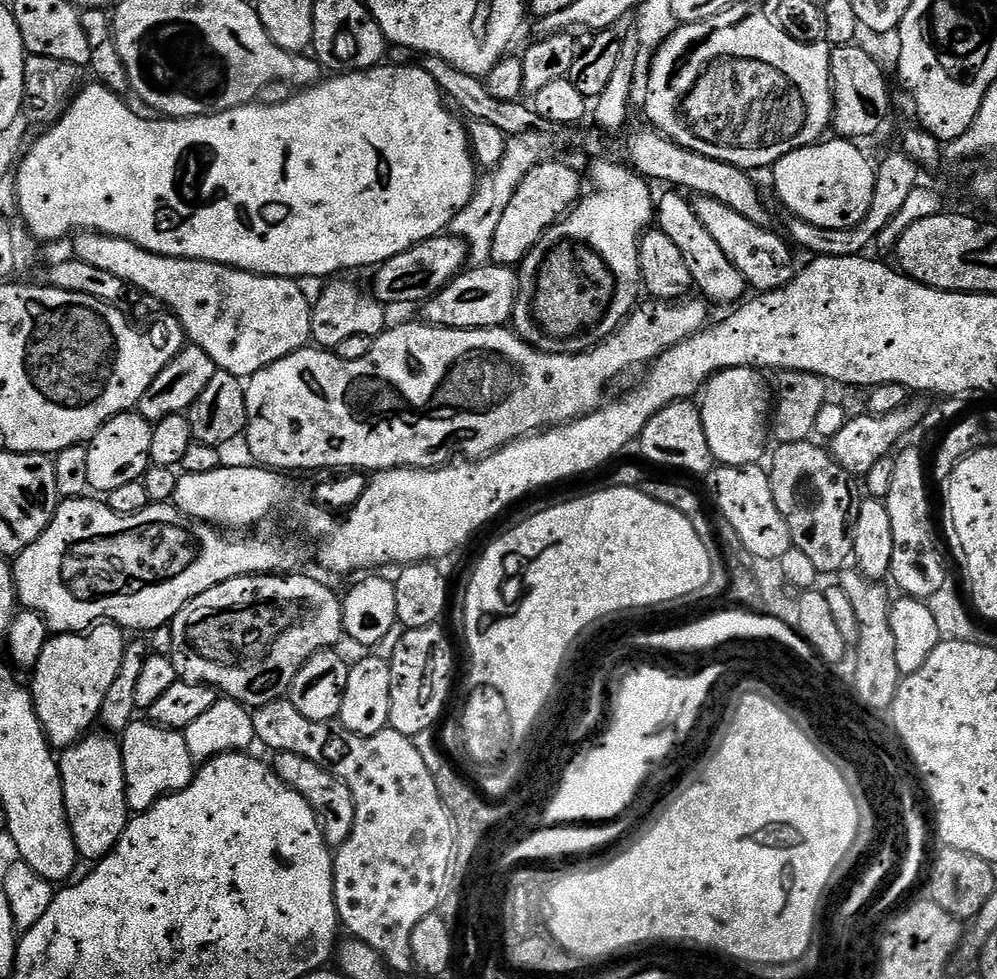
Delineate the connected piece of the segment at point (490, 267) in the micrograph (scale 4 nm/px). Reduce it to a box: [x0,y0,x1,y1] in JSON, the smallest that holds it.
[423,262,517,330]

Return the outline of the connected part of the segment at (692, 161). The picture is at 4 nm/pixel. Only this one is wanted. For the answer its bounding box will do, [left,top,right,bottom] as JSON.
[624,126,772,228]

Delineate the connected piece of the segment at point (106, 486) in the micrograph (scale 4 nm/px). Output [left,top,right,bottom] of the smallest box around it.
[87,411,152,494]

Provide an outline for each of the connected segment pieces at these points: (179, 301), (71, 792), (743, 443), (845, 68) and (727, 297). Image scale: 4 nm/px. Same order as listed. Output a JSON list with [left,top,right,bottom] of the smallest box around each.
[[71,232,312,378],[58,734,130,862],[699,368,770,466],[830,42,890,142],[654,190,746,305]]

